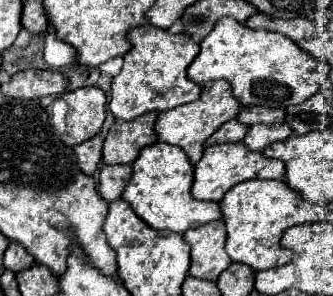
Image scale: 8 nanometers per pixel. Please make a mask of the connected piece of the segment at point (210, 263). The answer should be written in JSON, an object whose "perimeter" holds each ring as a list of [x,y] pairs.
{"perimeter":[[[222,220],[190,228],[188,232],[184,232],[184,240],[192,248],[190,276],[216,280],[232,264],[230,256],[224,250],[226,228]]]}

